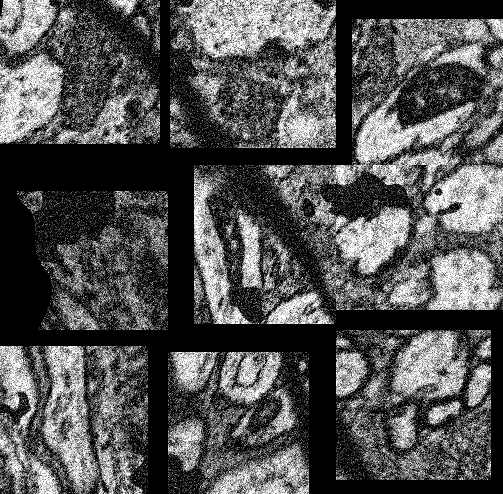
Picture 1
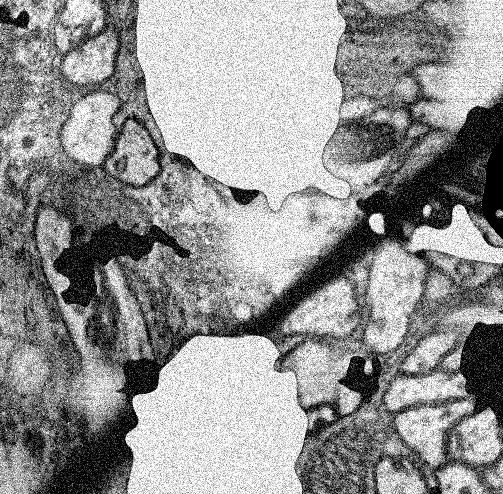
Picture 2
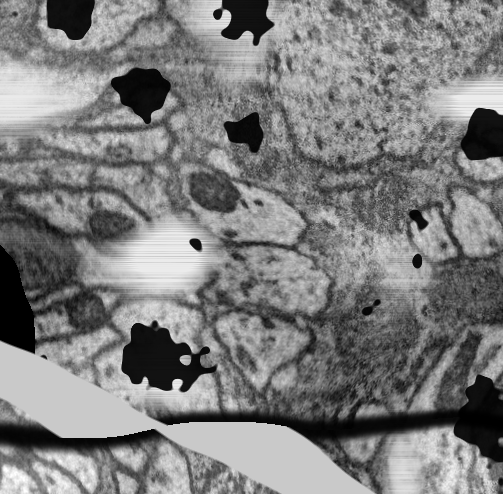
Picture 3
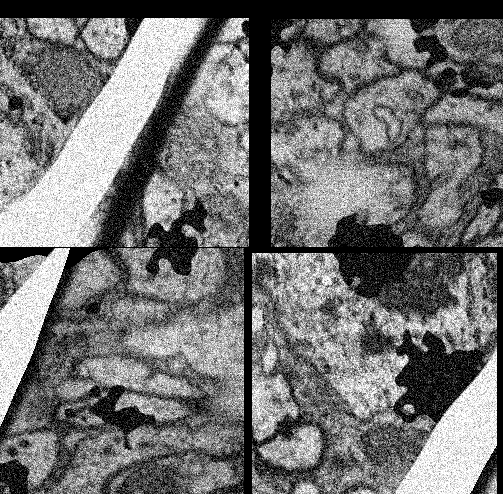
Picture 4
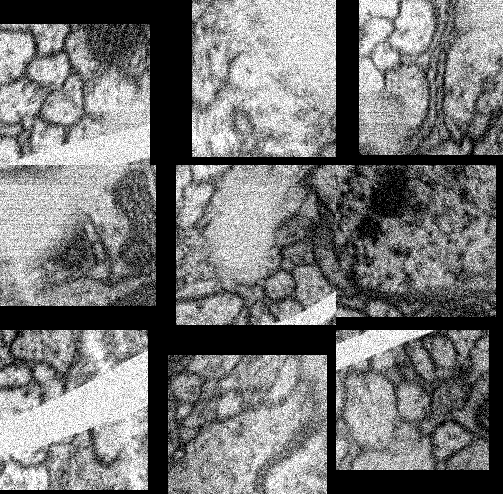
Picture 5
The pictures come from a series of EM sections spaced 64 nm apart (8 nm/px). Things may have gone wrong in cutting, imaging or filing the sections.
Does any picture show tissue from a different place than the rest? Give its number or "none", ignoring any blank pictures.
5

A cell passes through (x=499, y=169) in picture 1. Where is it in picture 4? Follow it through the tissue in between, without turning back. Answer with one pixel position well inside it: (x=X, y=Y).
(x=397, y=93)

